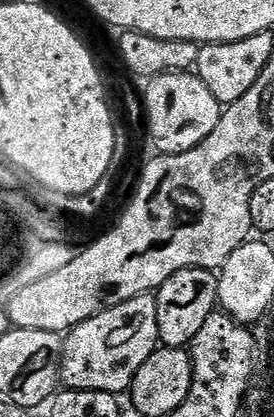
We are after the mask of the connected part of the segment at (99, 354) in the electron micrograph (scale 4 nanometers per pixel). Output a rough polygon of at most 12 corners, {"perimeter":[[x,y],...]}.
{"perimeter":[[145,293],[65,334],[61,384],[125,394],[159,345]]}

